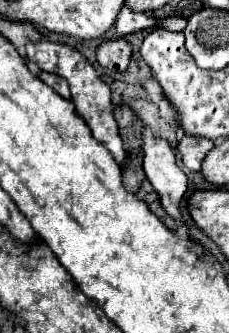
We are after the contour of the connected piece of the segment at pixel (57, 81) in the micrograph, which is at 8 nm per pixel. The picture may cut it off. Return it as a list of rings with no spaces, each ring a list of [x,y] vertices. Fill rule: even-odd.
[[[40,72],[40,80],[44,84],[48,84],[52,90],[56,90],[62,98],[68,98],[70,100],[70,88],[68,88],[68,84],[66,84],[66,80],[62,76],[48,74],[48,72]]]

